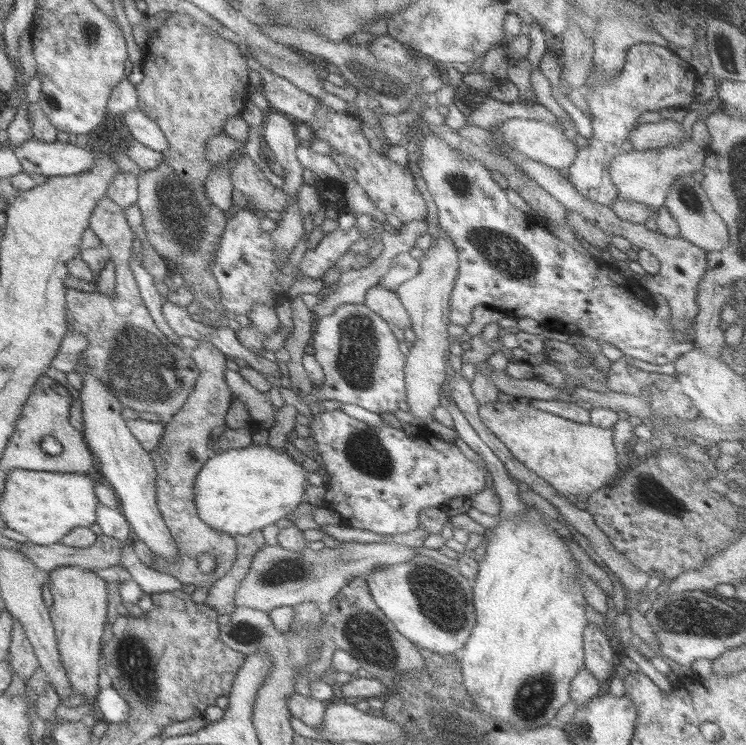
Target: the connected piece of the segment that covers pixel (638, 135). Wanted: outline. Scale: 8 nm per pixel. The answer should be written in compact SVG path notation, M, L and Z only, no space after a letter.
M669 119L659 122L643 123L634 126L627 135L633 150L655 150L668 144L675 144L680 140L690 139L683 133L681 125Z

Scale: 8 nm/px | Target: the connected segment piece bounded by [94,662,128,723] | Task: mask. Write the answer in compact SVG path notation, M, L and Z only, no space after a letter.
M103 662L99 664L101 674L99 674L98 693L94 700L95 708L97 707L107 723L118 723L127 718L128 704L112 686L109 686L109 678L103 674Z

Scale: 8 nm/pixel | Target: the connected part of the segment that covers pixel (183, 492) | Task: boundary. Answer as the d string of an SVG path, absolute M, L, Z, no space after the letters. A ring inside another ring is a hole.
M197 342L187 353L198 368L198 377L185 403L164 425L160 441L149 452L156 474L156 507L169 529L173 544L178 548L178 557L172 566L166 566L165 560L152 554L154 563L151 569L169 573L182 585L193 584L196 588L209 588L230 569L236 555L236 543L234 538L215 532L214 528L207 526L198 517L194 505L194 480L203 463L215 453L207 447L207 436L212 429L224 424L225 413L230 410L231 397L224 381L224 354L209 342ZM205 553L212 554L217 561L216 569L211 574L203 574L197 570L196 558Z

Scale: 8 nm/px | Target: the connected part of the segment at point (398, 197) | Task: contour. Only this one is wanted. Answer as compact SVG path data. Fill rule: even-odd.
M253 57L245 59L247 69L260 77L260 84L264 90L263 97L267 100L270 110L284 114L295 124L301 123L308 126L317 139L324 140L331 146L329 156L339 167L342 178L333 180L330 183L330 190L340 192L344 182L353 179L363 188L367 198L371 200L373 206L380 210L381 214L393 214L402 223L424 222L426 216L425 203L413 184L410 169L407 165L401 166L389 161L384 152L375 153L375 151L372 151L365 138L366 131L361 128L361 121L356 116L331 110L319 103L310 94L305 94L305 92L299 90L293 83L289 83L286 79L279 78L269 70L262 68Z

